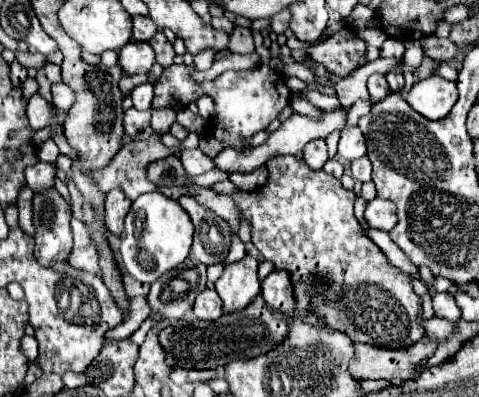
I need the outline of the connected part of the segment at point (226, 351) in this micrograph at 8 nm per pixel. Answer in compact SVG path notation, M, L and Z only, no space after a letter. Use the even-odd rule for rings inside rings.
M257 297L249 309L243 309L241 313L223 315L217 321L171 321L161 333L159 343L167 353L167 359L173 367L181 369L221 369L231 361L237 359L255 359L259 355L269 353L277 345L281 345L287 339L287 323L281 317L273 317L269 313L265 301Z

